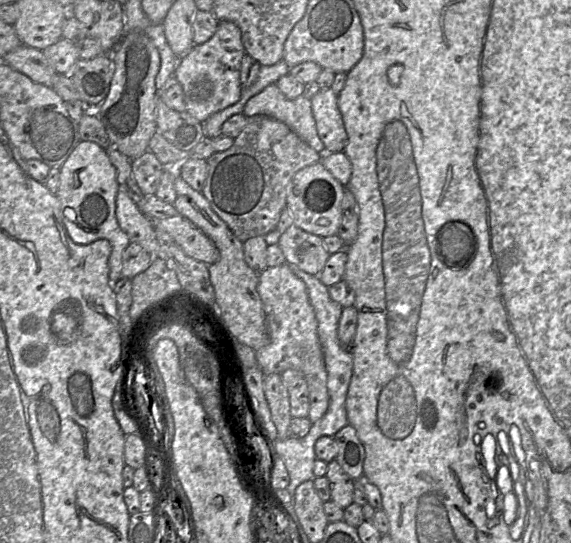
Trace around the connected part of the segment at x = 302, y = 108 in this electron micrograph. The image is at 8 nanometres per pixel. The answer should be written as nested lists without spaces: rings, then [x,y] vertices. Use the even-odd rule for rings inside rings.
[[[272,83],[247,101],[242,114],[246,117],[265,115],[281,121],[316,152],[327,153],[317,133],[311,100],[303,95],[289,99]]]

